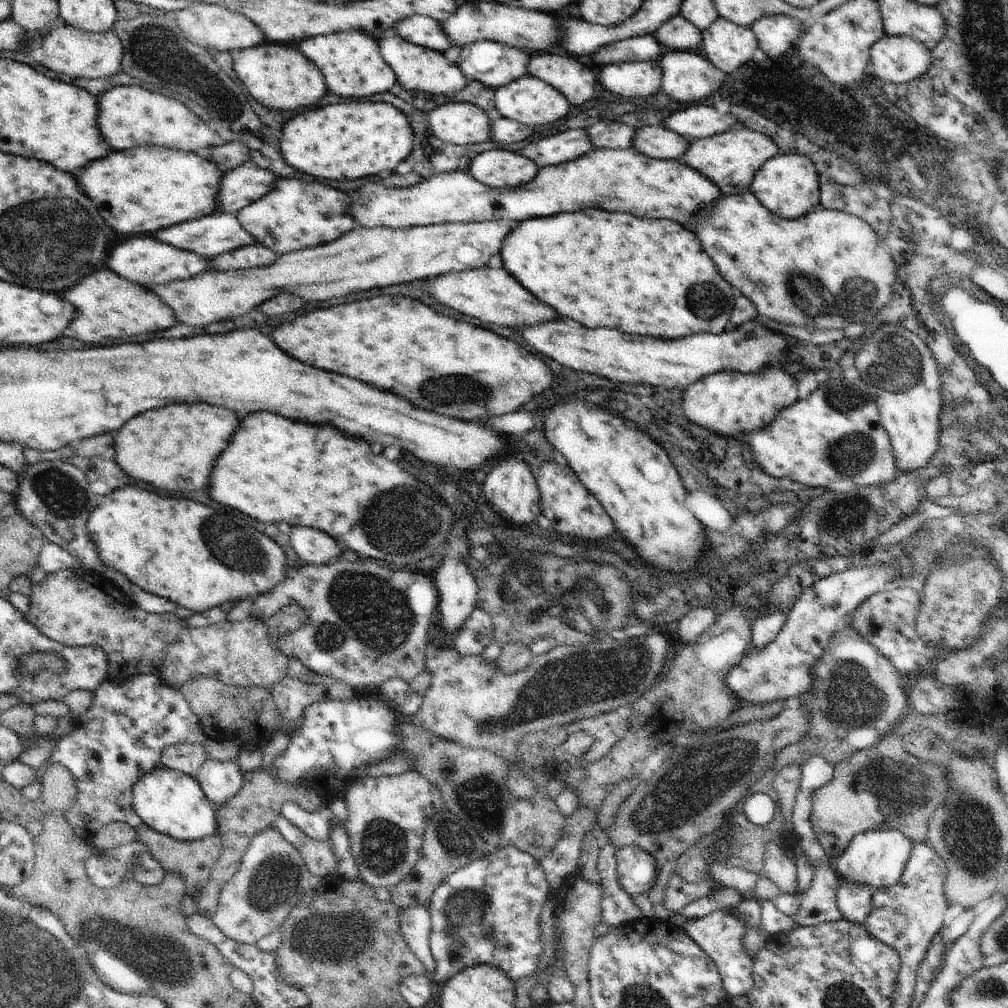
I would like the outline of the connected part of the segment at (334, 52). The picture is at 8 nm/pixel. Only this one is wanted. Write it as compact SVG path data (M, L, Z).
M357 30L316 35L299 43L299 49L322 71L328 92L344 98L370 98L396 84L395 72L384 62L379 46L374 36Z

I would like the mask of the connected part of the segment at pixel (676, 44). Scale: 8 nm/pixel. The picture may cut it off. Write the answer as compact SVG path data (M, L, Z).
M678 14L653 34L665 51L692 51L702 42L702 33L689 20Z

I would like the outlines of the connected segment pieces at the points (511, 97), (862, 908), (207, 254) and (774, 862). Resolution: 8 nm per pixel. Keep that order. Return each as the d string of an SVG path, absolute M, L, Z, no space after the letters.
M530 74L495 89L494 104L494 115L518 121L533 128L556 122L564 118L570 110L570 102L560 91Z
M842 880L836 897L842 919L864 925L872 912L872 897L872 890L867 886Z
M222 212L157 230L150 236L164 244L175 246L177 249L196 253L205 259L213 259L225 252L258 243L247 230L242 228L236 214Z
M771 841L767 843L767 851L760 877L772 880L780 889L781 894L798 894L798 871L794 858L788 858L786 853Z

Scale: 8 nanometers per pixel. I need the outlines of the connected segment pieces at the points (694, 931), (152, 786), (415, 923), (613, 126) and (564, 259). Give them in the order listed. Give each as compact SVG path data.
M718 910L707 917L695 918L687 921L682 927L694 942L708 954L719 968L720 976L723 980L724 988L729 998L738 996L748 996L754 986L752 969L754 966L751 959L742 946L742 938L746 934L745 924L739 919L734 910Z
M159 765L144 774L133 787L133 809L147 826L178 841L202 840L217 833L216 808L195 778L178 769Z
M421 906L403 909L400 922L400 930L408 943L409 949L419 961L422 961L426 974L430 976L436 970L436 963L429 947L432 932L429 910Z
M608 121L597 122L587 133L596 149L627 149L634 147L637 130L626 123Z
M584 210L584 212L560 213L556 216L530 219L519 223L510 233L504 237L503 245L500 249L500 256L503 260L503 268L511 274L530 294L539 298L542 302L552 306L566 318L574 318L582 322L588 328L606 326L606 328L620 328L622 332L628 334L642 334L642 336L654 336L664 340L674 340L692 336L696 332L714 332L720 334L724 332L728 318L734 306L737 291L730 286L718 272L716 264L706 256L706 252L700 246L700 240L694 236L694 232L682 228L674 220L642 220L636 218L634 214L622 214L622 212L604 212L604 210Z

